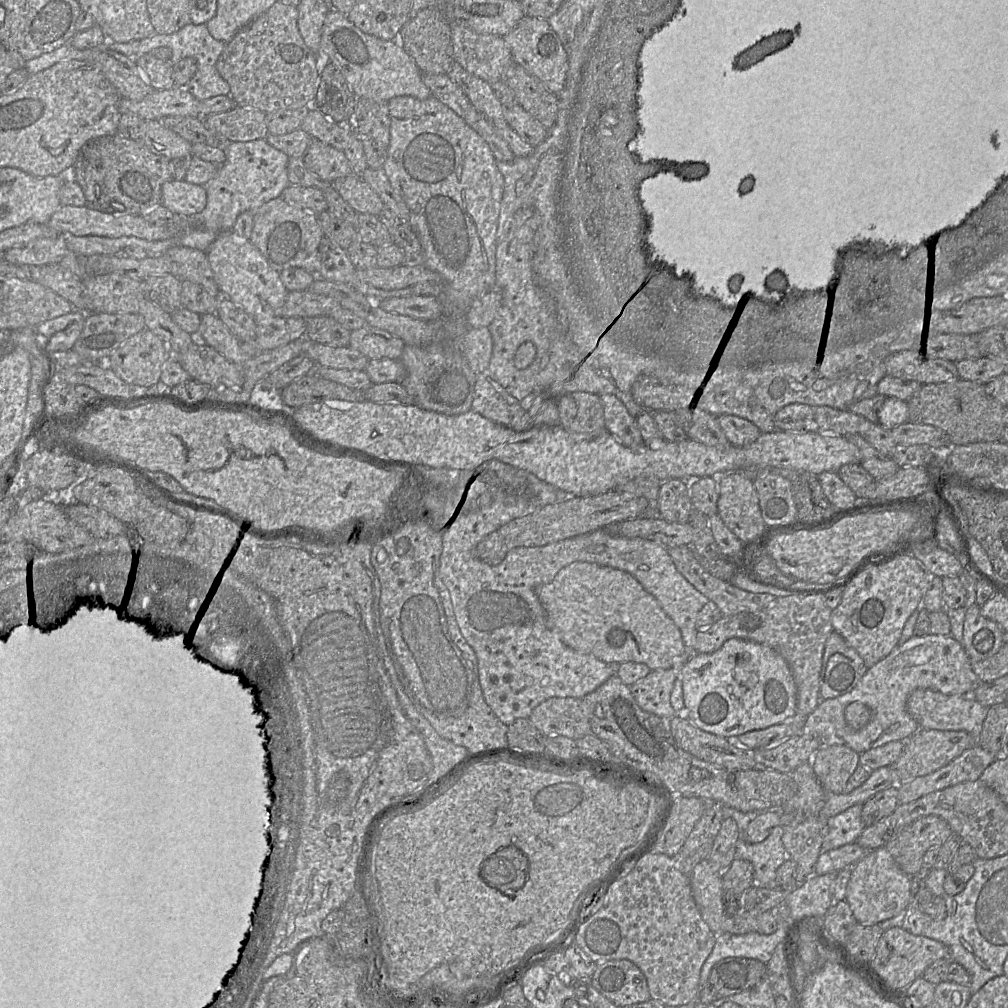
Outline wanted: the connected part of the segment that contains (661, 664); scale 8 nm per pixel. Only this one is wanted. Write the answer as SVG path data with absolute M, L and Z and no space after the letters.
M574 562L560 570L551 582L540 586L537 589L537 595L545 610L545 620L549 623L550 629L556 634L559 640L575 650L590 653L611 665L636 662L646 664L651 670L668 669L673 666L675 659L685 652L682 634L674 621L665 613L658 600L634 576L623 570L589 562Z

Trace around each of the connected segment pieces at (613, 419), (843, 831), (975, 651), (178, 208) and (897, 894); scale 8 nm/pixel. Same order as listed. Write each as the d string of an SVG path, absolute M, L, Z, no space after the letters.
M604 394L601 396L604 409L606 428L623 446L631 449L640 449L645 445L637 425L636 418L633 417L615 395Z
M856 804L828 819L828 832L823 840L820 853L856 841L866 828L862 820L862 809L863 804Z
M979 605L967 609L962 644L972 661L995 655L1005 642L1006 633L997 622L982 615Z
M170 179L162 185L161 204L182 218L190 218L207 204L205 186Z
M885 847L868 852L852 867L844 899L861 925L875 925L897 916L907 908L911 894L911 877L901 870Z

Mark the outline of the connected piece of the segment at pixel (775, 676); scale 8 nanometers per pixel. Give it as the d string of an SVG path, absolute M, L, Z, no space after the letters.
M731 638L713 653L695 653L682 667L687 718L699 729L728 738L780 724L796 714L796 685L785 659L764 644Z

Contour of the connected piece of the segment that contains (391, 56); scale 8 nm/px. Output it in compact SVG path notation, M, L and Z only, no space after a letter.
M331 9L327 14L322 28L316 63L319 74L328 61L339 67L357 98L388 103L398 96L411 96L421 100L431 97L430 90L423 82L422 72L400 41L383 40L366 34L357 28L347 15L335 9Z

